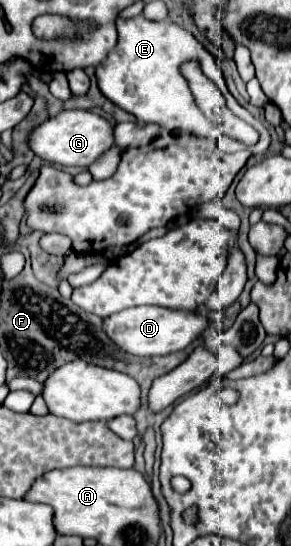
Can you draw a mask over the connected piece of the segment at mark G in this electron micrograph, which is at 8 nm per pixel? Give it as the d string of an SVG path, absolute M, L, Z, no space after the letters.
M63 110L45 124L37 126L31 134L31 150L47 162L61 166L89 168L107 150L115 146L115 124L89 110Z

